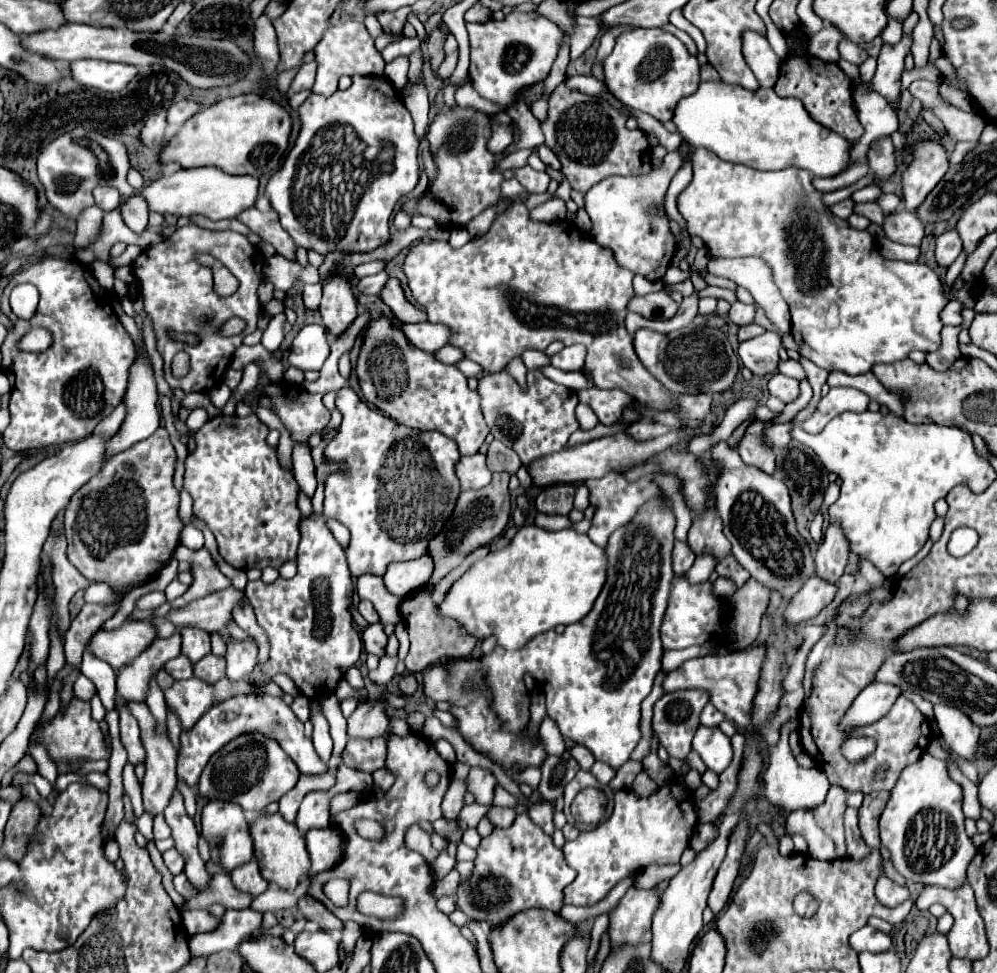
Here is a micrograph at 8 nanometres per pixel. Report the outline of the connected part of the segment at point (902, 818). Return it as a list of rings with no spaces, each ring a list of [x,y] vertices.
[[[925,753],[917,763],[903,769],[881,813],[881,843],[891,851],[895,869],[913,883],[957,887],[965,881],[967,867],[977,853],[963,825],[961,787],[949,779],[947,763]]]

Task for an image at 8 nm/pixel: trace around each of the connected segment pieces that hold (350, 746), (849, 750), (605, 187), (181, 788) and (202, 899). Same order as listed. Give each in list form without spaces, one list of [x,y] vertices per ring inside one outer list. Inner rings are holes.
[[[387,735],[373,737],[373,739],[347,739],[347,747],[343,751],[343,763],[359,769],[373,773],[385,765],[385,755],[387,755]]]
[[[847,735],[841,743],[841,753],[849,763],[861,763],[873,753],[875,747],[877,747],[877,741],[873,737]]]
[[[681,149],[669,151],[663,165],[659,169],[653,169],[649,175],[637,179],[609,177],[603,179],[599,185],[593,185],[593,189],[589,189],[589,193],[585,195],[585,211],[589,213],[593,223],[593,239],[605,247],[611,247],[621,267],[631,269],[633,273],[639,273],[649,281],[659,281],[665,275],[677,251],[673,235],[669,233],[669,221],[663,209],[663,195],[671,177],[691,159],[691,155],[693,149],[689,149],[687,157],[681,155]],[[649,207],[657,207],[655,215],[647,213]]]
[[[177,779],[176,788],[182,794],[184,798],[184,805],[187,811],[187,814],[191,818],[196,816],[196,795],[193,790],[183,781]]]
[[[217,873],[211,881],[211,887],[205,891],[205,893],[199,893],[197,897],[189,899],[185,903],[185,909],[197,909],[197,907],[209,907],[211,903],[221,903],[225,905],[227,909],[243,909],[243,907],[249,907],[253,901],[253,895],[249,893],[241,893],[231,877],[223,875],[223,873]]]

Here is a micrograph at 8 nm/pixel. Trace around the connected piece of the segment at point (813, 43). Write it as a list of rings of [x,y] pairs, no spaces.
[[[825,25],[819,33],[815,33],[809,39],[809,47],[807,53],[813,57],[819,57],[821,61],[839,61],[839,53],[837,53],[837,43],[841,41],[841,33],[837,33],[837,29],[833,29],[831,25]]]

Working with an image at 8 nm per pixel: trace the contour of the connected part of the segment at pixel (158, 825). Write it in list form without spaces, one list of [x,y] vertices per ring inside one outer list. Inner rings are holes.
[[[163,814],[155,816],[153,822],[153,834],[155,840],[164,840],[171,835],[171,829],[169,829],[169,825],[165,823]]]

